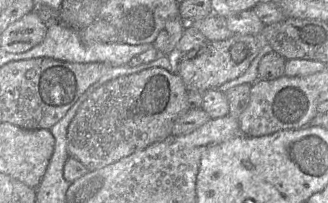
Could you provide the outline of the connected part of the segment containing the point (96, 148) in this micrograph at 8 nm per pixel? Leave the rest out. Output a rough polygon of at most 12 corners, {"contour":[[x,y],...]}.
{"contour":[[181,77],[103,84],[69,123],[93,171],[166,139],[189,109]]}

